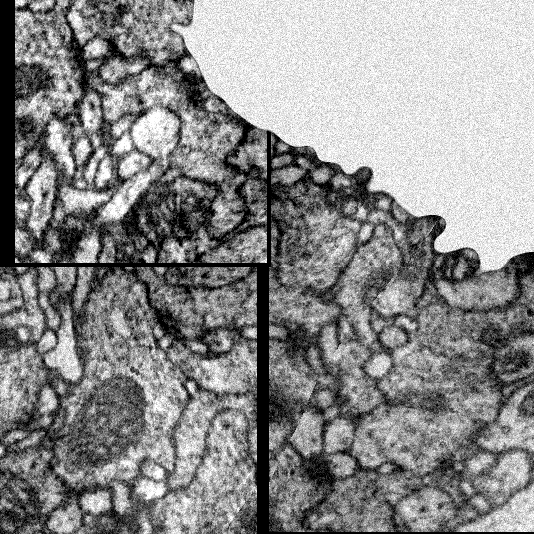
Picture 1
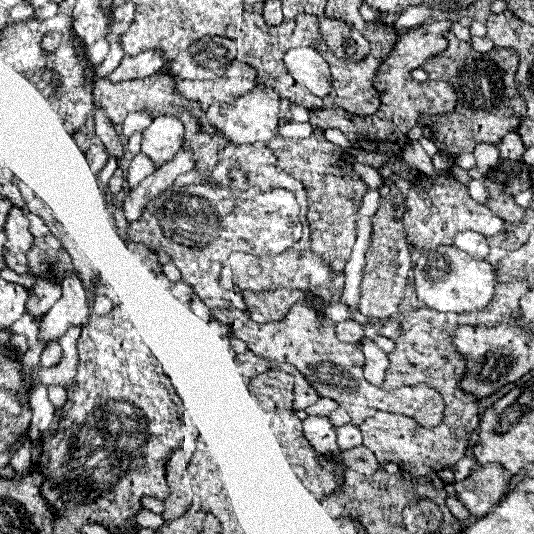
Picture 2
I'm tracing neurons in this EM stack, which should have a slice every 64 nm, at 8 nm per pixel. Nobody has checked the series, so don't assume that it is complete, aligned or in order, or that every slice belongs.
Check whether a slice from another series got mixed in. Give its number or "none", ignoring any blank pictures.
none

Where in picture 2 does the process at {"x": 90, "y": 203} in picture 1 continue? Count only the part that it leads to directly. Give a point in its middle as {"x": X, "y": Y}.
{"x": 38, "y": 229}

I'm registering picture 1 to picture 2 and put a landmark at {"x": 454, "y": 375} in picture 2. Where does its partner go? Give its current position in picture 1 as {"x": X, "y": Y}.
{"x": 471, "y": 371}

